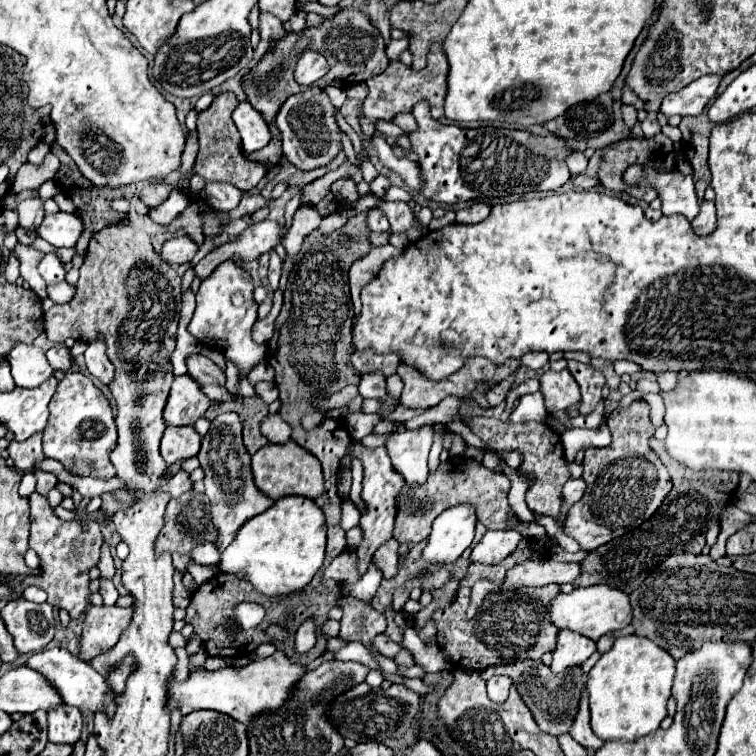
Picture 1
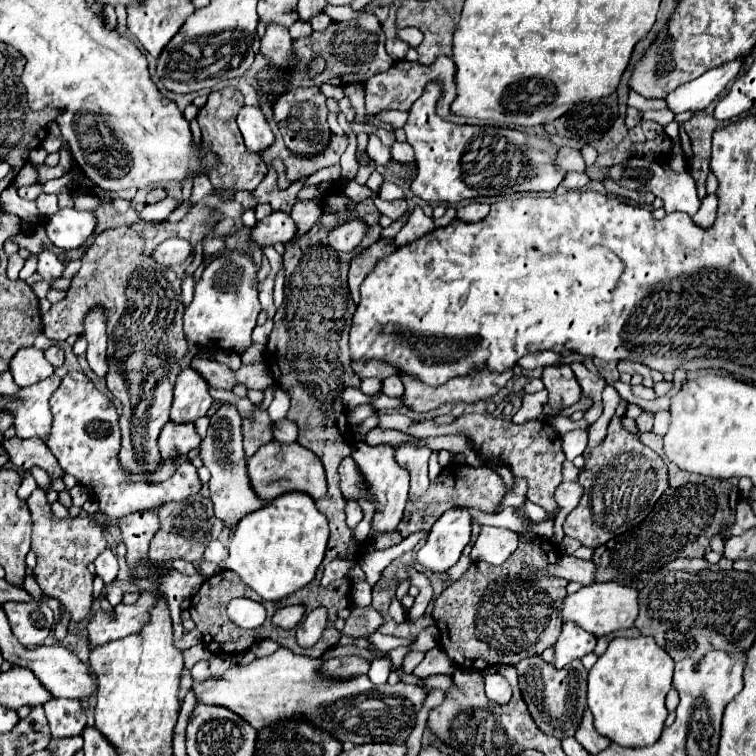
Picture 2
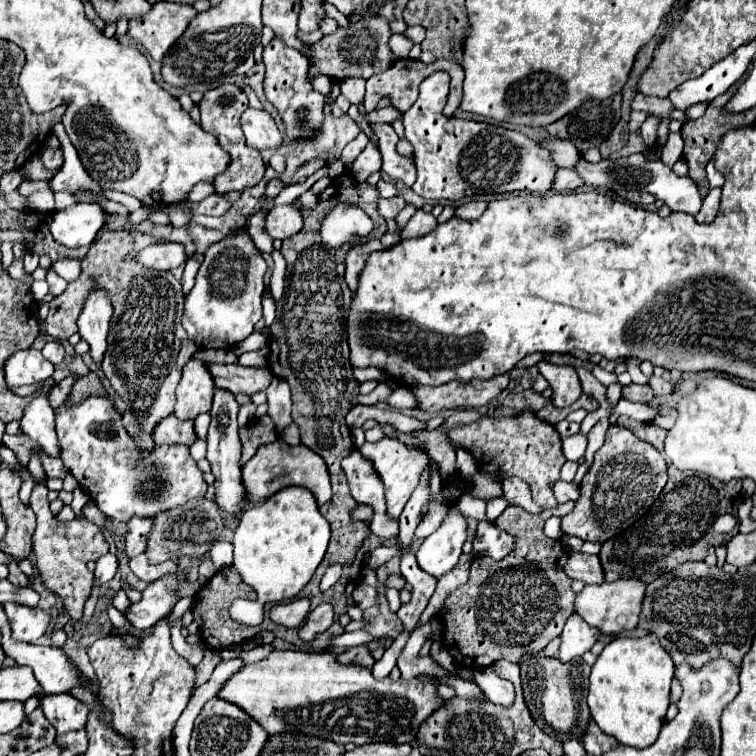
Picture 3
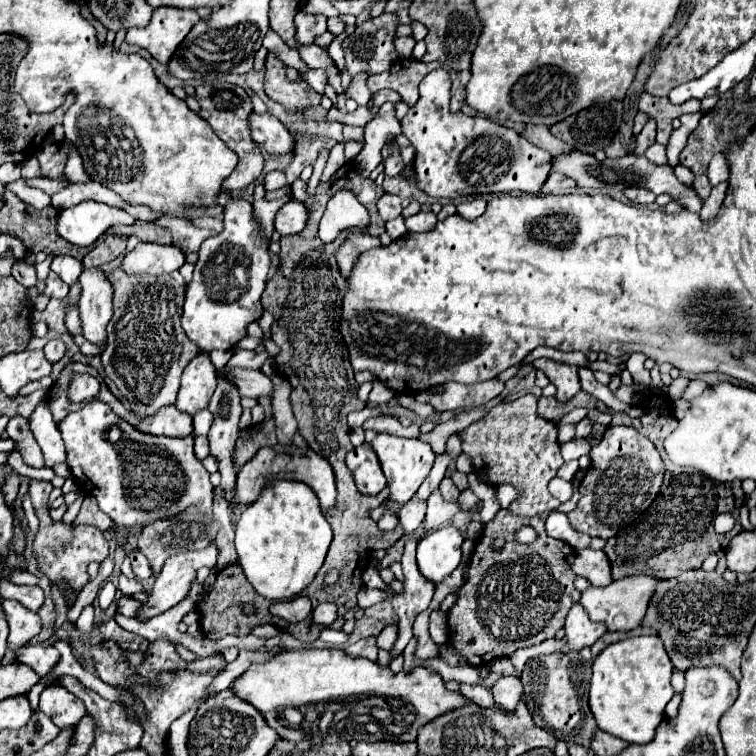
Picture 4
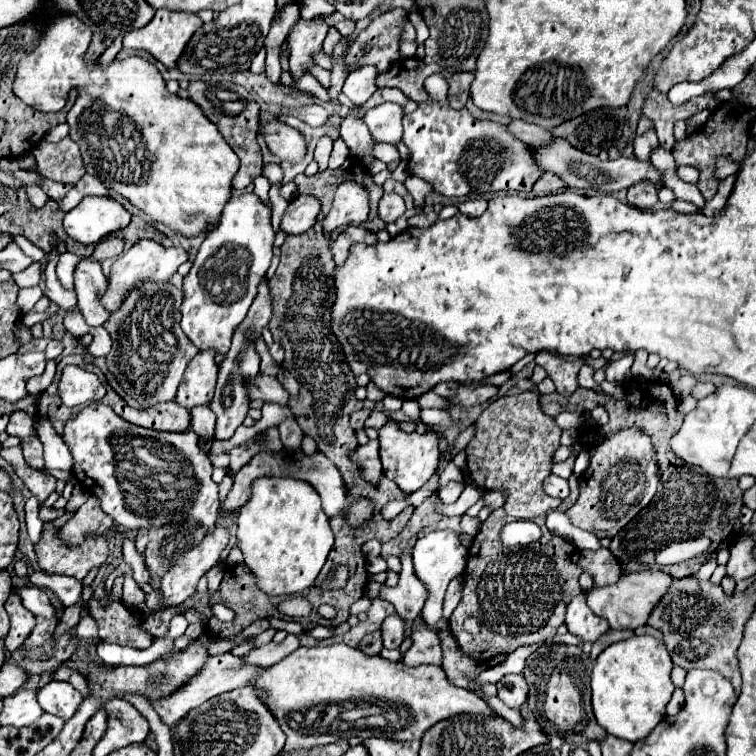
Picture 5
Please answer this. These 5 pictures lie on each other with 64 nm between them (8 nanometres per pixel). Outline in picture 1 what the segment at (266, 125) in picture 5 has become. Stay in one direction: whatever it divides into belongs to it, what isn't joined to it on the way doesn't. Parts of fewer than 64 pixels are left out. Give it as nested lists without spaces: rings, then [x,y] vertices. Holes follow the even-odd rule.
[[[240,102],[236,106],[232,120],[242,136],[242,150],[246,150],[246,152],[254,152],[254,150],[264,148],[268,144],[268,140],[272,138],[264,118],[248,102]]]

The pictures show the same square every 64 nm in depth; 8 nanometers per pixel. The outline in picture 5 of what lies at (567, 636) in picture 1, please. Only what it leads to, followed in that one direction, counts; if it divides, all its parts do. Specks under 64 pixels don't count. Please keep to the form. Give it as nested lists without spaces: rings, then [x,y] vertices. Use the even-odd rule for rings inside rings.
[[[584,592],[568,604],[566,626],[568,632],[578,636],[582,642],[596,642],[598,636],[608,632],[608,622],[592,616],[592,610],[584,604]]]

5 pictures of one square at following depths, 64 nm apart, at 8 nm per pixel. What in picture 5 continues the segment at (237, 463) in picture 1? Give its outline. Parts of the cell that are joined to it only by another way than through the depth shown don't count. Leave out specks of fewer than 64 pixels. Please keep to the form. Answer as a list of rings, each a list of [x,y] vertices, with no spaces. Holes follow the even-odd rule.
[[[264,280],[260,284],[260,292],[256,296],[256,300],[252,302],[252,308],[248,312],[248,316],[244,318],[244,324],[240,324],[240,328],[236,328],[236,336],[232,338],[232,348],[226,354],[226,360],[222,362],[220,370],[218,370],[218,384],[216,384],[216,394],[212,398],[212,402],[208,404],[212,408],[212,412],[216,414],[216,430],[214,430],[214,440],[228,440],[234,430],[244,422],[246,414],[248,414],[248,394],[244,392],[244,380],[252,378],[260,372],[260,356],[254,350],[254,342],[256,336],[262,332],[262,326],[266,326],[272,318],[272,306],[270,306],[270,292],[268,292],[268,280]]]

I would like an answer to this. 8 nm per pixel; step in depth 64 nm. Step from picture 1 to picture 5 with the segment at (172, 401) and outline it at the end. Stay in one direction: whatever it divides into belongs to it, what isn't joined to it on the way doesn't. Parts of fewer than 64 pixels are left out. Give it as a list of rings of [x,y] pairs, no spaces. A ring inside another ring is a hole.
[[[202,350],[188,364],[176,394],[176,402],[182,408],[192,410],[194,406],[208,404],[212,400],[212,392],[216,386],[216,372],[218,372],[214,356],[216,352]]]

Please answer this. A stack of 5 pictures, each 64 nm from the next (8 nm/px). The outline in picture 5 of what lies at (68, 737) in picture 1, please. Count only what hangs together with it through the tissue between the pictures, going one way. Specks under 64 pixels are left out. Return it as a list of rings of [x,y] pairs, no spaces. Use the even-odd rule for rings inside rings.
[[[52,680],[38,692],[38,702],[44,712],[60,716],[66,722],[76,714],[78,706],[82,704],[82,696],[76,694],[72,684],[62,684],[58,680]]]

